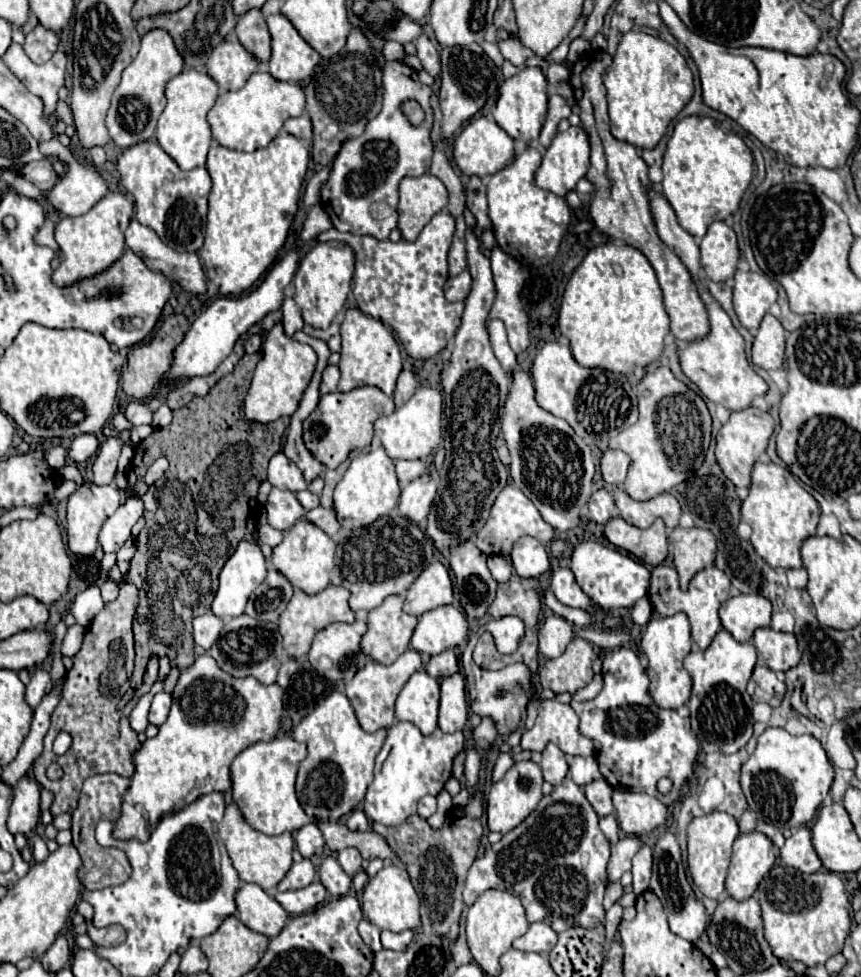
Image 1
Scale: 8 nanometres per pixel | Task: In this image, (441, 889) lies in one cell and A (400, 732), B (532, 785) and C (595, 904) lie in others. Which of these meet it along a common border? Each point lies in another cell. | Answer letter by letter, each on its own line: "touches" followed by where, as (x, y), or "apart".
A: touches (395, 825)
B: touches (484, 806)
C: touches (465, 881)

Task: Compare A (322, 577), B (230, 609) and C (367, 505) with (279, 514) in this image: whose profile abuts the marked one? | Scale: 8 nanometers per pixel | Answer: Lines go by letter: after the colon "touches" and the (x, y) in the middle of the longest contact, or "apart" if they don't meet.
A: touches (293, 525)
B: apart
C: apart

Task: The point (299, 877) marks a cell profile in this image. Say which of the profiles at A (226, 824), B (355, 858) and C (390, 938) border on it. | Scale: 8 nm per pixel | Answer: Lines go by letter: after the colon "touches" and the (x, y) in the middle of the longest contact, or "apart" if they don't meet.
A: touches (284, 876)
B: apart
C: apart

